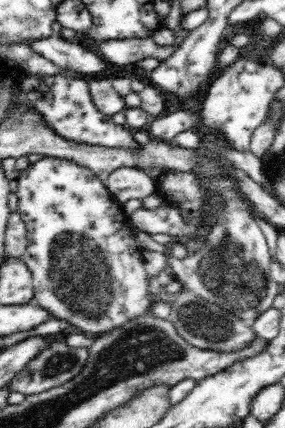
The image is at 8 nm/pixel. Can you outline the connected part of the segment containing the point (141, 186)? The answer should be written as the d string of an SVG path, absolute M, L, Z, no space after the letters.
M122 166L116 168L108 176L106 189L110 191L115 202L123 204L132 199L143 199L152 195L156 186L152 179L134 167Z

